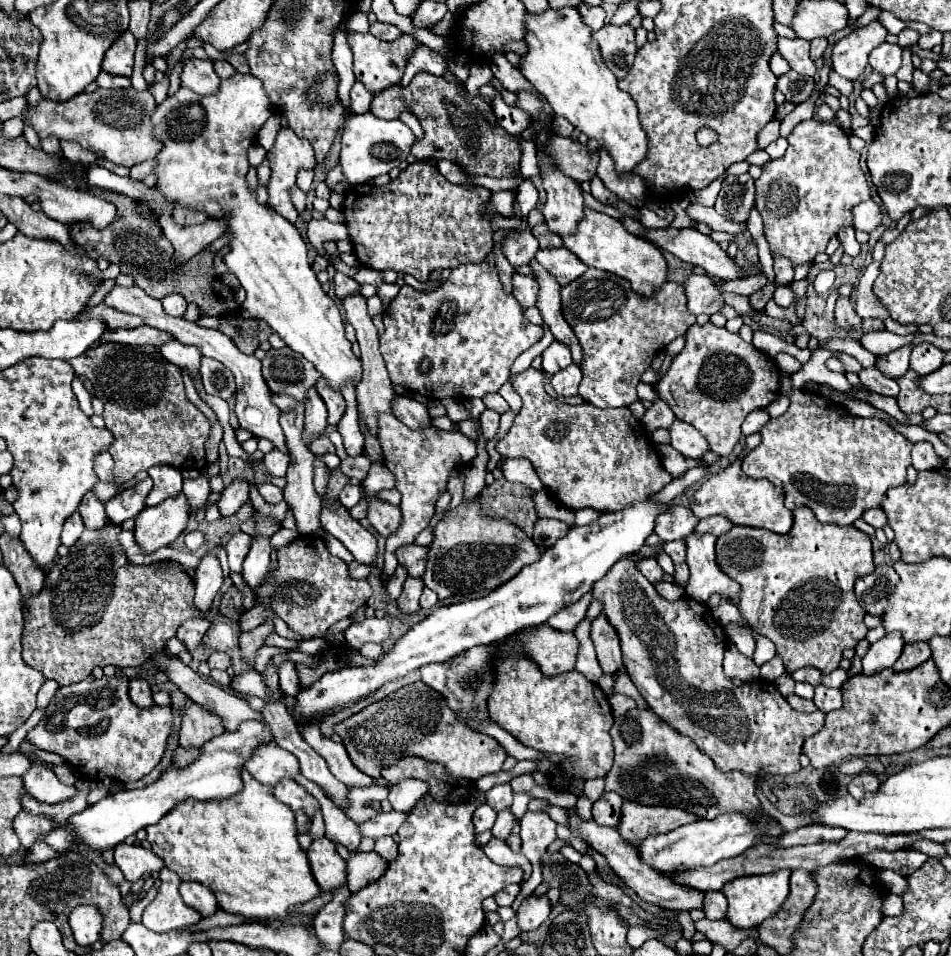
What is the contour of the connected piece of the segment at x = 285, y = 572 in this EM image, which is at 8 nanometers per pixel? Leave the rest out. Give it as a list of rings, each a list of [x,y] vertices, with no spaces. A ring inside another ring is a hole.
[[[300,535],[290,545],[278,549],[278,571],[268,575],[266,585],[256,589],[256,601],[270,607],[284,623],[302,639],[324,637],[326,631],[350,617],[360,605],[364,605],[372,589],[366,579],[352,579],[348,575],[348,565],[330,555],[324,541],[318,535]]]

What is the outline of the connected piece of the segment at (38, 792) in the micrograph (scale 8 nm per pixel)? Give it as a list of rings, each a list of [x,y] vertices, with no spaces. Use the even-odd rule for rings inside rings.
[[[32,765],[22,779],[26,791],[42,803],[60,803],[74,795],[74,789],[62,785],[50,765]]]

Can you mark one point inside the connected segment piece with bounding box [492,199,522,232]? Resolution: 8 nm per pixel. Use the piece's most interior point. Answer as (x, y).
(498, 222)

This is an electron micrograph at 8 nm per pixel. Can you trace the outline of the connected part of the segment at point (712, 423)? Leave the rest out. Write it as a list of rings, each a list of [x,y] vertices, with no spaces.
[[[706,323],[692,325],[686,331],[686,347],[682,349],[682,353],[676,355],[666,375],[658,381],[656,391],[664,401],[668,401],[676,419],[690,423],[706,437],[710,451],[714,451],[716,455],[730,455],[740,439],[740,425],[746,419],[746,415],[754,409],[768,407],[778,397],[778,377],[780,371],[770,357],[760,353],[754,345],[744,343],[740,335]]]

